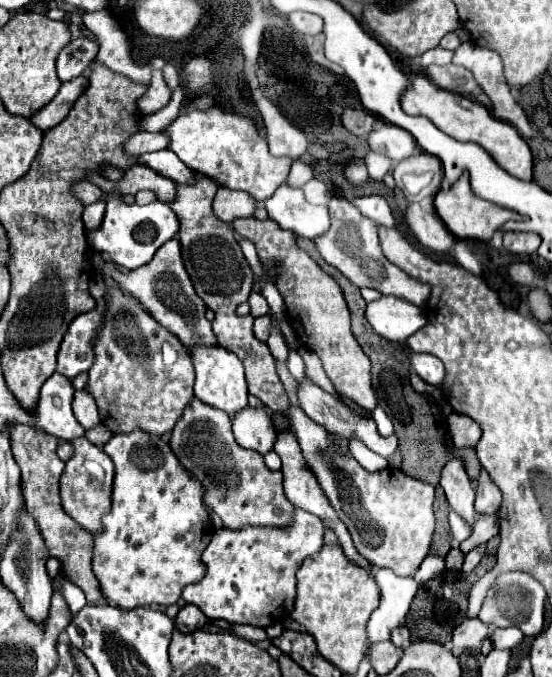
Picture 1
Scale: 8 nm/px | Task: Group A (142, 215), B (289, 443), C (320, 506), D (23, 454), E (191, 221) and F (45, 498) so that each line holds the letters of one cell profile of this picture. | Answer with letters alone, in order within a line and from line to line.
A
B C
D F
E

